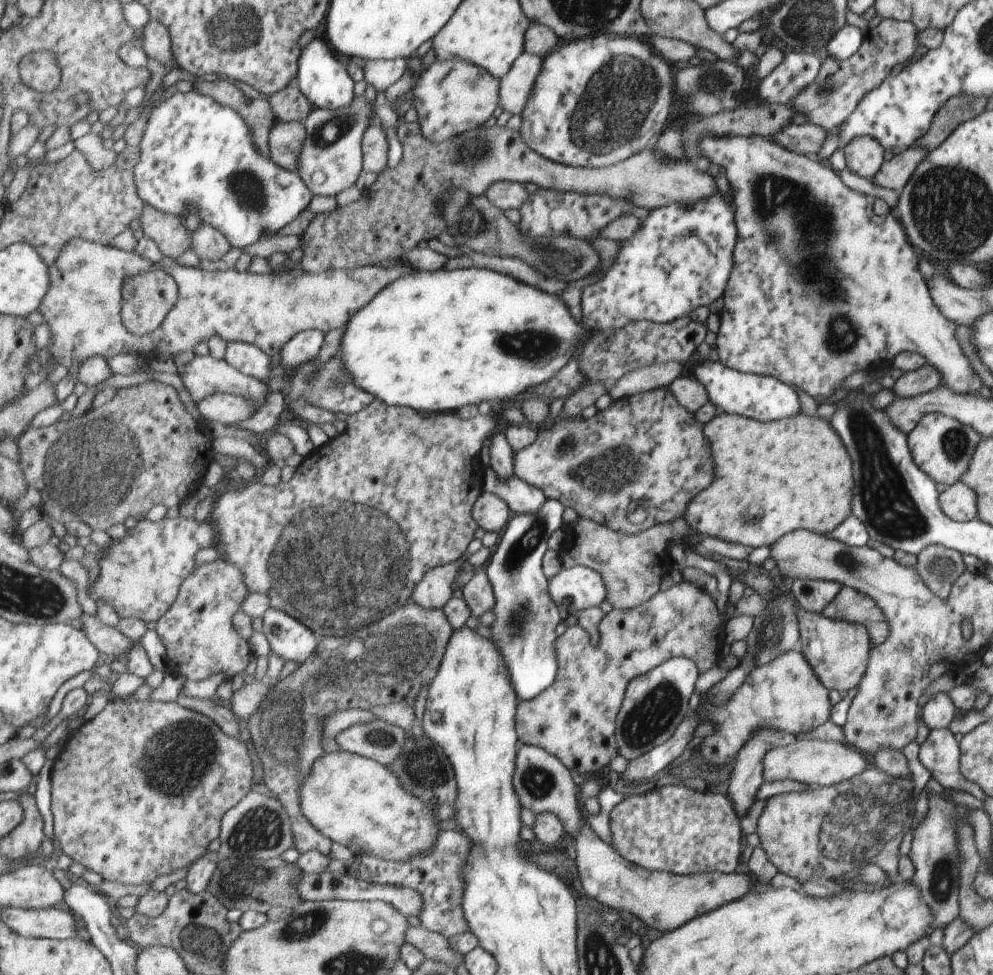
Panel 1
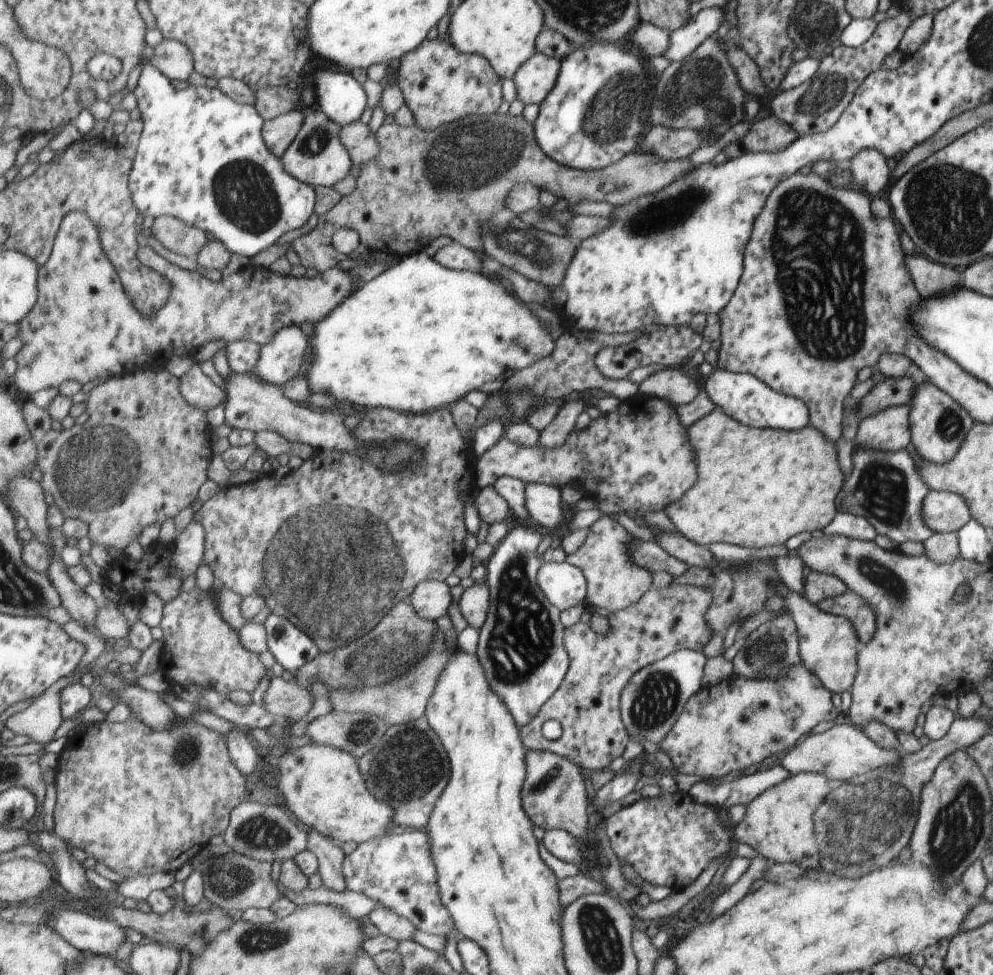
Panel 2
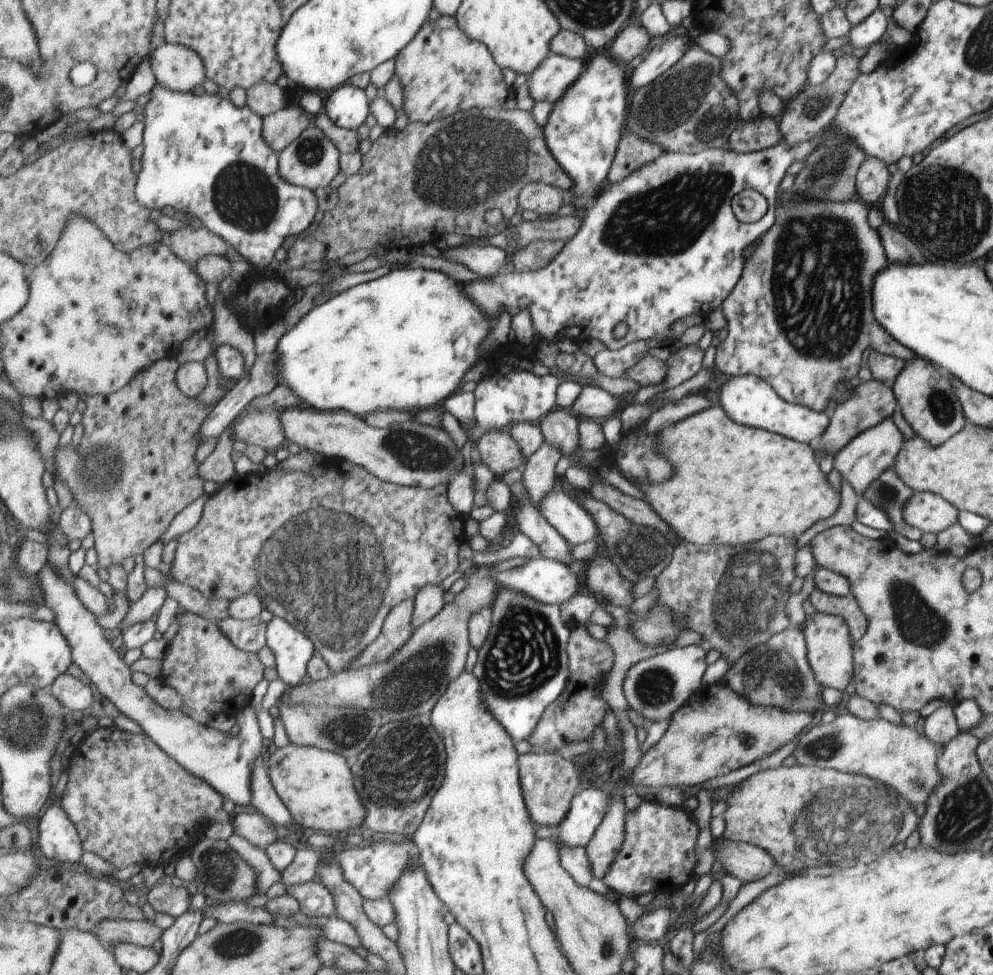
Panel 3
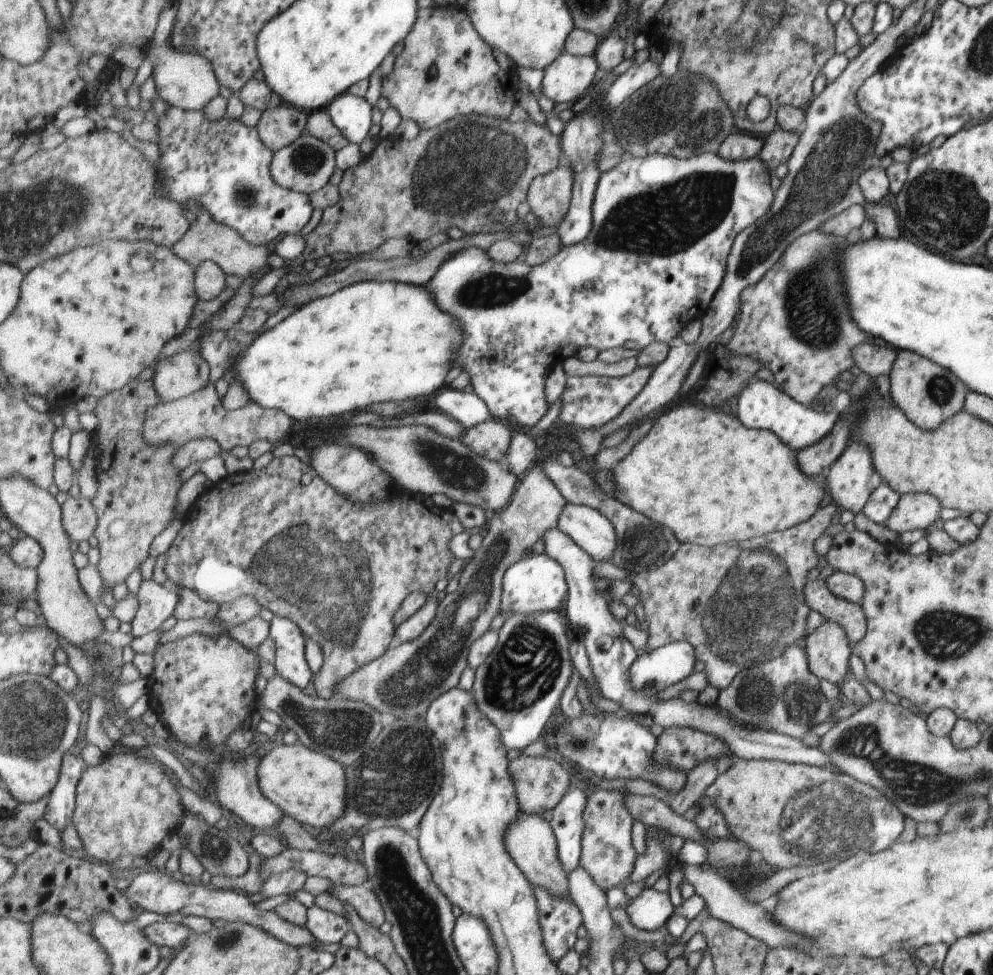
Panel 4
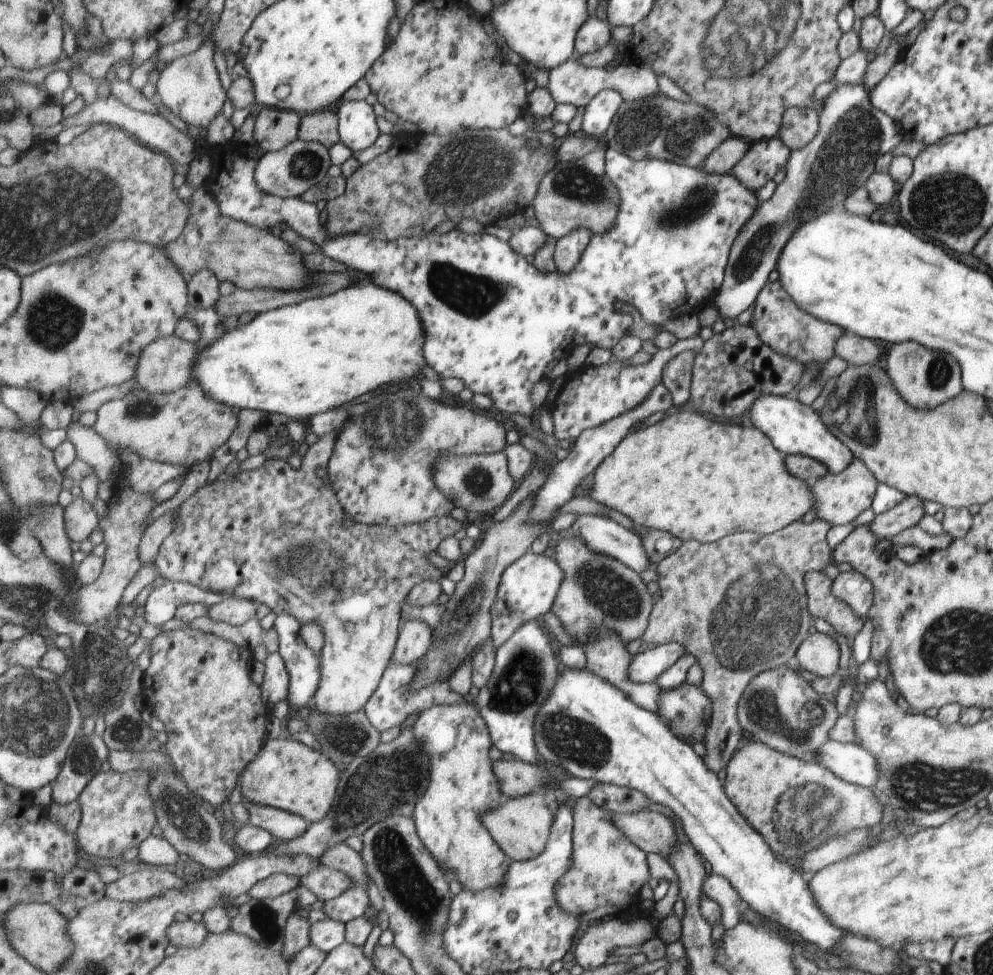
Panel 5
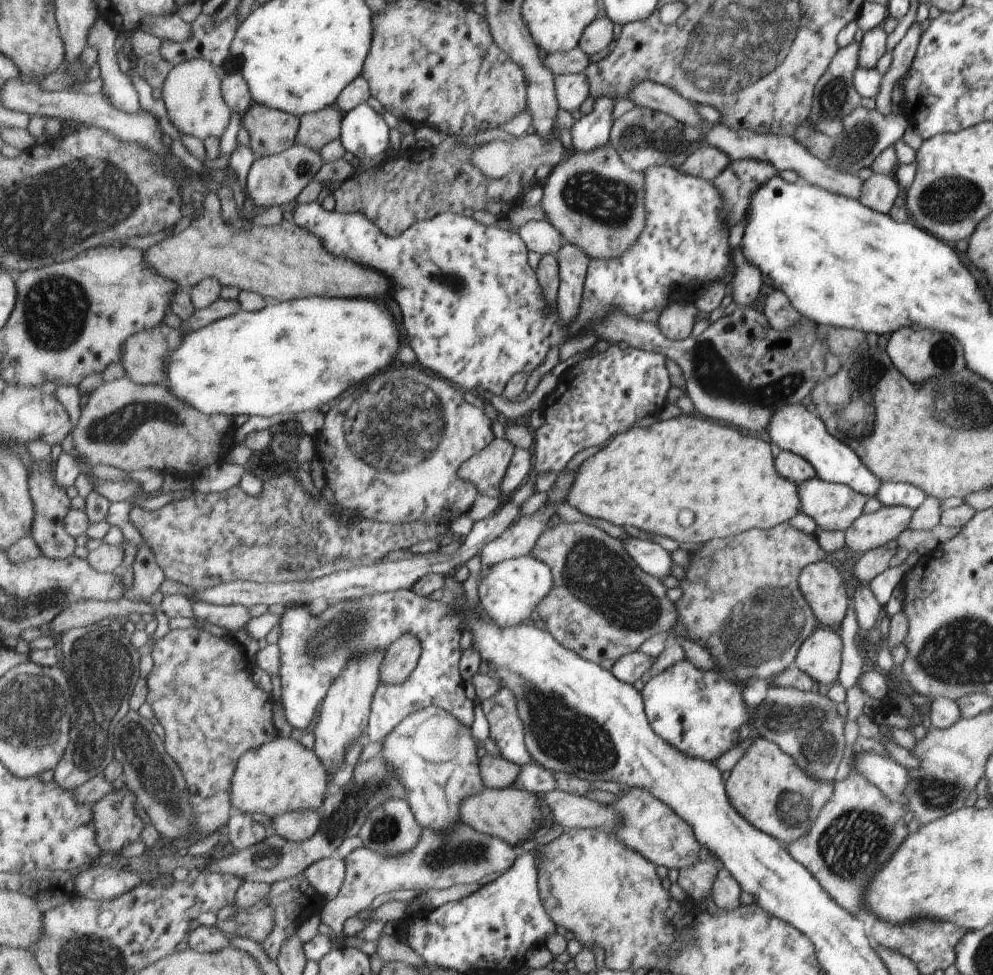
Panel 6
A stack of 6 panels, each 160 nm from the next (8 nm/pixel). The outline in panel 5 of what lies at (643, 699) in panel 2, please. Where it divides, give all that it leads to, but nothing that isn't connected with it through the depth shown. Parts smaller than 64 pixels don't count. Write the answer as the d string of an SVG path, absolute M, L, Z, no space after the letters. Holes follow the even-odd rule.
M674 642L651 646L632 656L627 678L634 683L653 683L657 676L673 666L685 653L686 648Z

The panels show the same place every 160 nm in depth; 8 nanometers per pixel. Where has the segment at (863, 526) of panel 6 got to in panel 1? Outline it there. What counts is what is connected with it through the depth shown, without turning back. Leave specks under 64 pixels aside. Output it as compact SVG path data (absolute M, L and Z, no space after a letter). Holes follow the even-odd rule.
M963 483L940 489L938 503L943 514L953 521L971 521L975 517L975 494Z

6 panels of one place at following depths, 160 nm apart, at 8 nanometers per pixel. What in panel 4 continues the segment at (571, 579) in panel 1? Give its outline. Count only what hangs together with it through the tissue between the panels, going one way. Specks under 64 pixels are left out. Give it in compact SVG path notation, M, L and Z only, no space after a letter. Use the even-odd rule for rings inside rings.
M546 553L523 556L506 572L502 592L502 612L529 614L548 610L560 610L565 598L565 581L558 561Z

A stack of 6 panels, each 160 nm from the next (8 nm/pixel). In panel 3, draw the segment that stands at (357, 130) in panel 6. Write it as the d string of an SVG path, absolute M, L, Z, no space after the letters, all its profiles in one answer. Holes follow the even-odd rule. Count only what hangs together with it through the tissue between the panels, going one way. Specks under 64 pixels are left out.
M352 82L332 90L326 98L326 113L340 127L357 130L370 112L367 92Z

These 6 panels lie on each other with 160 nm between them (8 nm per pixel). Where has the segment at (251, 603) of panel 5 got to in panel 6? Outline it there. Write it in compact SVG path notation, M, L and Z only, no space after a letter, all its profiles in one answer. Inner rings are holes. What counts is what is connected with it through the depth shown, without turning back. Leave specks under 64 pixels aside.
M194 603L194 616L227 629L232 635L247 626L252 619L250 607L243 605L214 605Z

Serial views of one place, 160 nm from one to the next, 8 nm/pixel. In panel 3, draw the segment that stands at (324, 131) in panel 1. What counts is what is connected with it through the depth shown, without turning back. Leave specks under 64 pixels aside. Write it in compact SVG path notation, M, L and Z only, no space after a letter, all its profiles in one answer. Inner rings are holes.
M311 124L285 151L280 152L280 173L291 184L310 188L312 191L319 187L325 188L341 172L339 168L341 153L334 140L331 140L317 125Z

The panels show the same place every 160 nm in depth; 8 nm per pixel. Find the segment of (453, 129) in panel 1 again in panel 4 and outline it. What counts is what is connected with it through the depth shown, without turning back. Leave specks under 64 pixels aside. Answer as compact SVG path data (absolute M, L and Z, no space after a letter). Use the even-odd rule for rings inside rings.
M434 4L430 8L421 9L414 30L406 38L400 55L395 58L393 72L388 77L381 78L381 94L389 100L391 106L397 108L402 118L413 120L421 130L437 128L459 115L473 113L507 119L514 103L509 98L511 80L495 60L493 49L474 27L463 8Z

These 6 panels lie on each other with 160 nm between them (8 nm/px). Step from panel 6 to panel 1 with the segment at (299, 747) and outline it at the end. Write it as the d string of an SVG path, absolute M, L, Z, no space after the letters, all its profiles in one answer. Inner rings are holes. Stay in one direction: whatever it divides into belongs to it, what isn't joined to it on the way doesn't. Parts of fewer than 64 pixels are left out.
M347 751L329 752L311 768L298 786L304 816L333 843L349 848L354 854L363 853L384 860L411 860L425 856L435 848L439 838L439 822L435 818L435 804L425 802L405 790L387 765Z

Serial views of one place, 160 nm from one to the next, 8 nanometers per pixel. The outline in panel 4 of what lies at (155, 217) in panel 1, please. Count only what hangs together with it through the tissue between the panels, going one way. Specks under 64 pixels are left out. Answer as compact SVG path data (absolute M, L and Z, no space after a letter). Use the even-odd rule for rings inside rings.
M203 212L191 225L191 230L175 245L174 251L183 257L194 269L206 260L217 261L226 274L234 274L248 277L253 272L260 271L263 267L271 267L267 264L269 251L266 246L252 245L230 226L218 223L209 213Z

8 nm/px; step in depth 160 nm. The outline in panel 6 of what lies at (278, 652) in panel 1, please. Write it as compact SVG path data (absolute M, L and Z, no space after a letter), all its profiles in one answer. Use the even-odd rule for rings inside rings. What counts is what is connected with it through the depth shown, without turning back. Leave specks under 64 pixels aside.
M413 589L341 601L330 605L318 618L311 616L307 606L290 606L282 614L282 635L278 642L281 651L279 700L288 722L295 728L311 730L331 684L353 657L387 649L401 635L413 633L422 642L417 668L404 683L383 683L378 688L366 728L367 740L383 741L409 715L431 705L446 709L470 726L473 724L473 702L465 694L465 679L460 671L463 651L461 619L457 614L453 605L419 596Z

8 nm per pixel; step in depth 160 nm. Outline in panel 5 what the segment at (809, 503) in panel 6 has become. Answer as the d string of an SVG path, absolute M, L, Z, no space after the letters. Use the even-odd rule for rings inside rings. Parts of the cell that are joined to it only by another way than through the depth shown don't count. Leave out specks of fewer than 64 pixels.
M853 456L853 460L838 473L827 472L821 479L814 481L810 488L815 497L815 510L817 518L833 525L846 525L871 504L871 496L877 490L878 481L869 472L862 460Z

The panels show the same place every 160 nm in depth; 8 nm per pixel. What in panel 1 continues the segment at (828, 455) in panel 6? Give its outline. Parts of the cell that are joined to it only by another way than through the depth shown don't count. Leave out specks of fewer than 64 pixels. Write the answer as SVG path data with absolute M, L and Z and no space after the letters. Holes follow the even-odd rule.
M708 359L705 362L699 361L698 364L695 364L693 376L705 388L708 402L720 412L745 416L745 418L759 422L793 418L795 414L799 414L797 412L799 410L797 394L789 386L781 384L772 376L757 376L757 374L739 372L723 366L719 361L711 362Z

